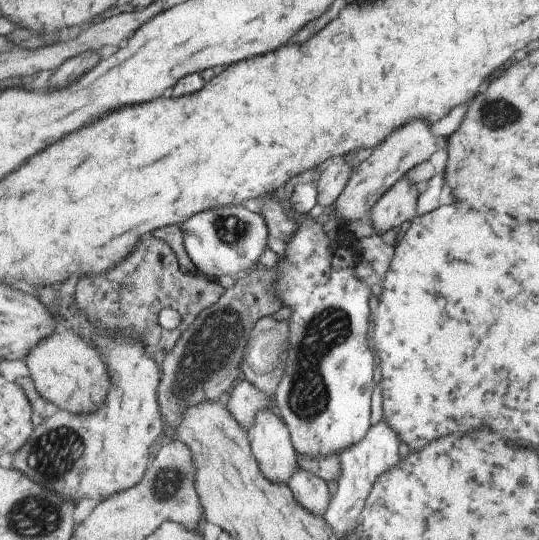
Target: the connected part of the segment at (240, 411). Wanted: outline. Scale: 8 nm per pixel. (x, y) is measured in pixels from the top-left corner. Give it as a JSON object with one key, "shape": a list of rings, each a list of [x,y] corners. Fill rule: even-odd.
{"shape":[[[241,379],[227,396],[228,408],[240,426],[250,432],[256,420],[256,414],[262,410],[278,412],[276,396],[268,396],[266,392],[258,390],[252,382]]]}

